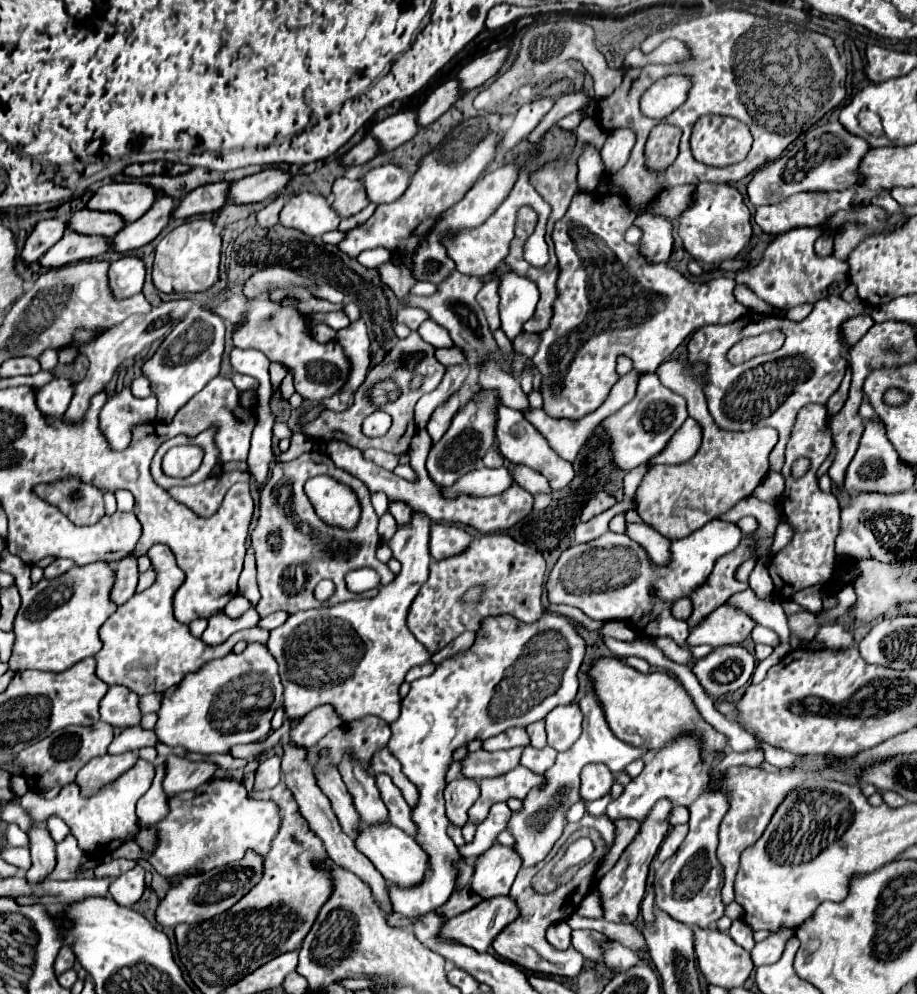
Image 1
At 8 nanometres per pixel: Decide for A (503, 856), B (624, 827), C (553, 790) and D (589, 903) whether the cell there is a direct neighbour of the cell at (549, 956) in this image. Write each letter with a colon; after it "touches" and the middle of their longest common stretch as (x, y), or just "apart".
A: touches (514, 880)
B: touches (597, 869)
C: touches (535, 864)
D: touches (583, 899)

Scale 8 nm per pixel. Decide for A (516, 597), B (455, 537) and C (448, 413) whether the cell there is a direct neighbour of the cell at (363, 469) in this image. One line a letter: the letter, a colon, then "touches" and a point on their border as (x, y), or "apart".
A: touches (494, 531)
B: touches (447, 522)
C: touches (430, 436)

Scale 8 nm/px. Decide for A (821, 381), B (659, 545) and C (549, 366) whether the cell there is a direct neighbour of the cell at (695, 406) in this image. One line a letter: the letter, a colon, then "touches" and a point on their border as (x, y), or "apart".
A: touches (740, 430)
B: touches (656, 530)
C: touches (659, 364)

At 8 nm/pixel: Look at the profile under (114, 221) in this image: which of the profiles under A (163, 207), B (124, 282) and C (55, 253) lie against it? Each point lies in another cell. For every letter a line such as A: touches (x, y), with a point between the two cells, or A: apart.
A: touches (118, 231)
B: apart
C: touches (87, 234)

